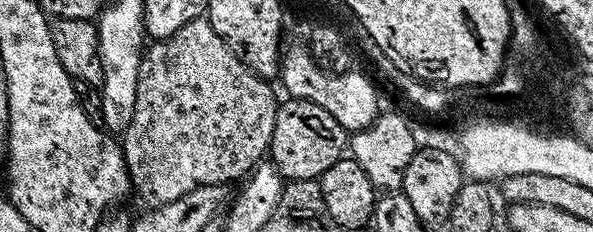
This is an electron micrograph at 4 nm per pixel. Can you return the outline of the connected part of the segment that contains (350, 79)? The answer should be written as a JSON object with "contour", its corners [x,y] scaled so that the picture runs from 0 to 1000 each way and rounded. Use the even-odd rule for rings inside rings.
{"contour":[[[504,190],[482,211],[474,241],[474,289],[469,341],[477,345],[477,379],[484,392],[486,418],[501,431],[519,431],[562,491],[568,526],[587,573],[597,578],[616,560],[632,526],[642,478],[639,414],[626,366],[619,328],[610,328],[604,302],[589,310],[550,310],[535,284],[535,267],[524,246],[523,220]]]}

